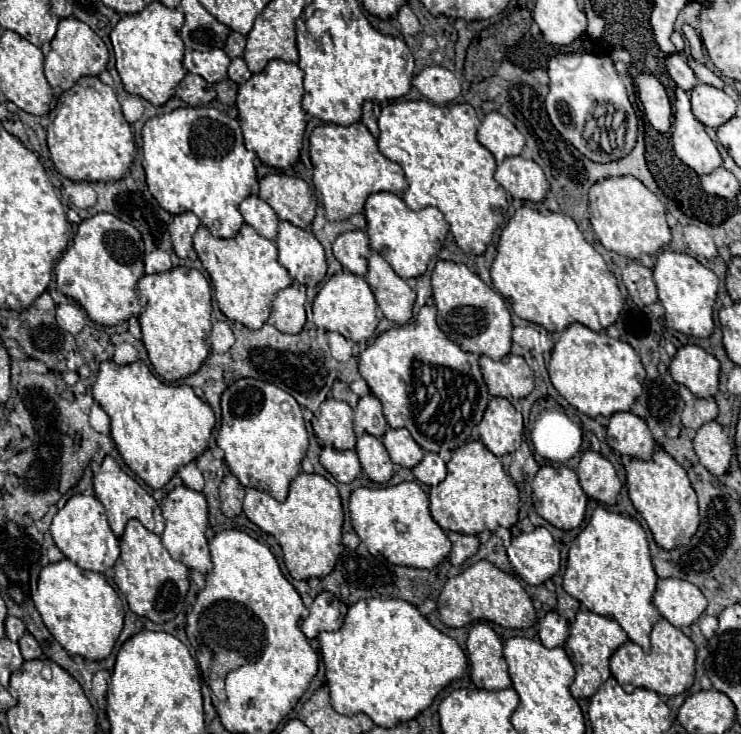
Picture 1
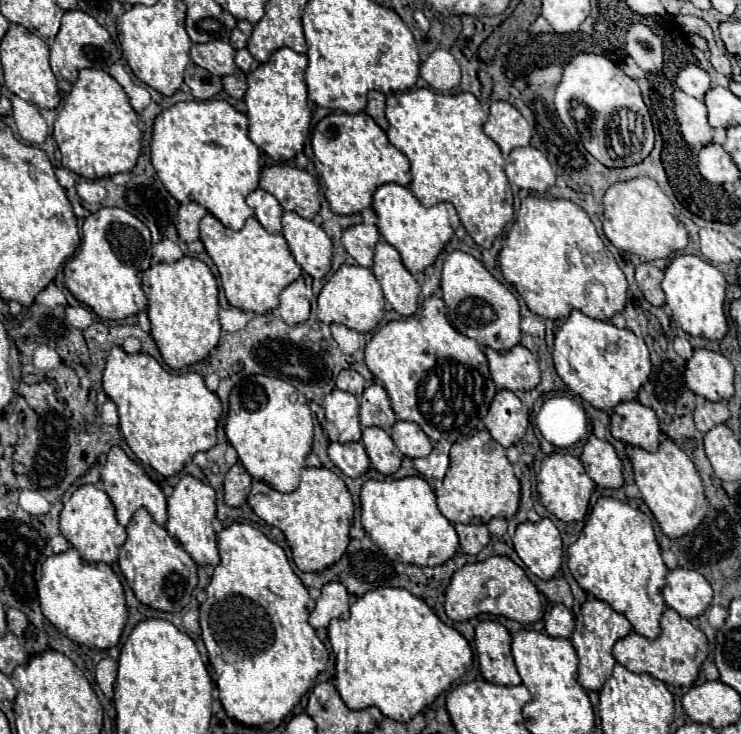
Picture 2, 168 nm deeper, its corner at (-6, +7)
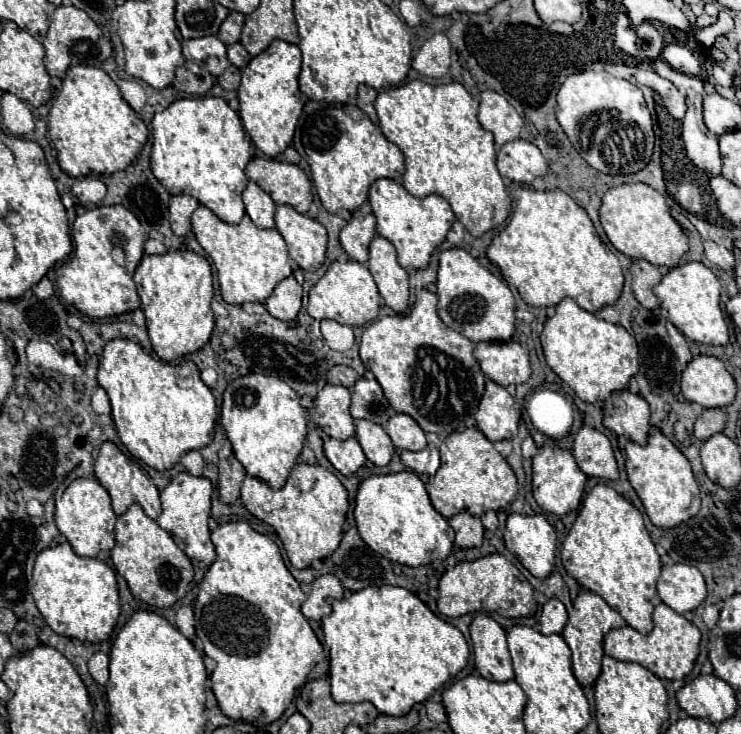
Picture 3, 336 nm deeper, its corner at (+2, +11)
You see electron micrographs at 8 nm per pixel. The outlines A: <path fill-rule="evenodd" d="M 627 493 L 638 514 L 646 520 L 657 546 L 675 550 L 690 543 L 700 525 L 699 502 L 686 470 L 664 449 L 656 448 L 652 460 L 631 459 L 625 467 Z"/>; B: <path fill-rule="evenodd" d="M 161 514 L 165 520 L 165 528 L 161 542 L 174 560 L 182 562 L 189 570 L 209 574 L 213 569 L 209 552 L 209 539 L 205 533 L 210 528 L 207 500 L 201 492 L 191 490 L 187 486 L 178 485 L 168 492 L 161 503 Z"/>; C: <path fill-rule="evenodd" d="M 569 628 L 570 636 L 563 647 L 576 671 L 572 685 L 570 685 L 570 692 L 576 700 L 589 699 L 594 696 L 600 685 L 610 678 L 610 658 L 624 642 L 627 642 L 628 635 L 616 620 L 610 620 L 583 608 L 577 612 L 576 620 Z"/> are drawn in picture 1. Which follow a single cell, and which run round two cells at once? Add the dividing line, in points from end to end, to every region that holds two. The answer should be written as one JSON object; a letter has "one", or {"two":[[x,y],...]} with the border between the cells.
{"A":"one","B":"one","C":"one"}

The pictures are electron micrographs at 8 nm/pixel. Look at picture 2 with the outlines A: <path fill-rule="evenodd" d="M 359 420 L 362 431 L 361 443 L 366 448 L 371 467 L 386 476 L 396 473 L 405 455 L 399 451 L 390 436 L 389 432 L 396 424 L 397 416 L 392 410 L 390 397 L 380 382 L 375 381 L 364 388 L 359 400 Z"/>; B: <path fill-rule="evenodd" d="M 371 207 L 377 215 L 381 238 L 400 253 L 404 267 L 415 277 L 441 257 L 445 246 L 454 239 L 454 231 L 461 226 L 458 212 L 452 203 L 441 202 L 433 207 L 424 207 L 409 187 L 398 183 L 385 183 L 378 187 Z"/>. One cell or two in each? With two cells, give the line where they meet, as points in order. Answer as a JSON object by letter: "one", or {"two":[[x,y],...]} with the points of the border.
{"A":{"two":[[361,428],[374,425],[389,431]]},"B":"one"}

